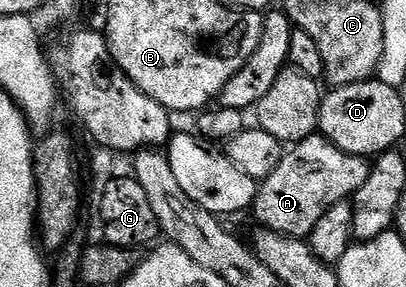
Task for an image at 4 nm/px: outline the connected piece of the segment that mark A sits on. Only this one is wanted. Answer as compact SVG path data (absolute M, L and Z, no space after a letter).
M320 134L305 138L284 151L277 170L258 185L253 205L256 225L277 234L310 237L313 226L321 222L329 206L351 200L370 177L371 164L364 157L343 152Z

